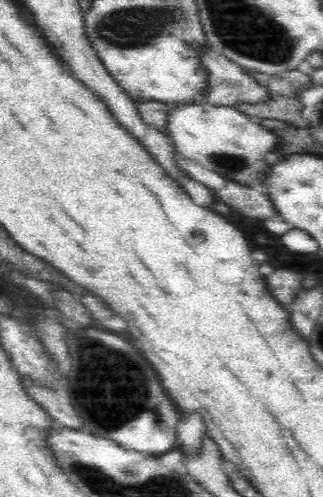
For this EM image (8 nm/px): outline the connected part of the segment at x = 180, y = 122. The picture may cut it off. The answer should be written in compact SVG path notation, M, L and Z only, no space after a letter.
M196 102L194 105L170 107L165 133L171 138L175 149L188 159L196 160L206 169L217 171L226 178L241 183L260 183L268 163L261 157L278 145L275 132L262 127L248 114L234 106L212 105Z

